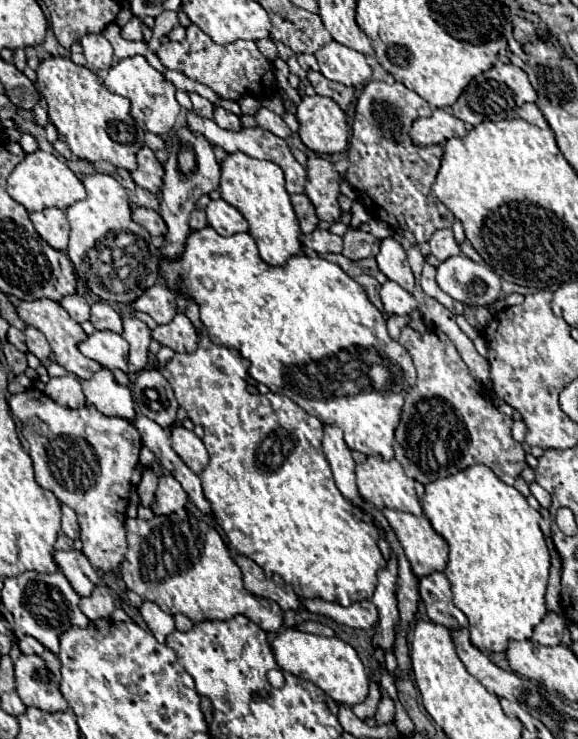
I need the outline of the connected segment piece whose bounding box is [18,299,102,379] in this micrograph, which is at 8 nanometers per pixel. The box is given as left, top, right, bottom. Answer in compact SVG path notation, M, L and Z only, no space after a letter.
M40 299L40 301L20 301L18 305L18 315L26 321L26 325L32 325L36 329L40 329L50 347L52 347L52 353L54 353L54 359L58 365L62 365L66 371L74 373L78 379L86 379L86 377L92 377L94 373L98 373L98 369L102 369L100 363L84 357L78 349L78 345L88 337L84 333L84 329L60 307L60 303L56 301L50 301L50 299Z

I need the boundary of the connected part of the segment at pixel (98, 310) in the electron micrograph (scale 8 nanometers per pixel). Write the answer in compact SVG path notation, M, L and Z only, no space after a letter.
M98 301L92 305L92 317L90 323L98 329L98 331L114 331L114 333L122 333L122 317L104 301Z

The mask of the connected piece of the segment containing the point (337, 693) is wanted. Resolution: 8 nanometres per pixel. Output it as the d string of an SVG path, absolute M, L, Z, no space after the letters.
M286 629L286 631L280 631L272 639L270 645L274 651L276 663L284 671L288 671L296 677L302 677L306 681L312 681L338 705L352 707L352 705L362 703L366 699L368 685L370 685L368 675L366 675L366 667L360 661L354 647L350 647L348 643L344 643L336 637L318 637L318 635L302 633L296 629Z

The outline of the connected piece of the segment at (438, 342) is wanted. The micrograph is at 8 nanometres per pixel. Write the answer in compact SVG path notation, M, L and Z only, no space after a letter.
M410 327L402 329L398 343L412 355L418 373L416 385L406 395L394 443L396 459L406 475L428 485L430 481L480 463L490 467L506 485L514 485L526 461L522 445L512 439L512 419L502 415L496 405L480 393L482 385L470 377L454 343L438 329L418 333Z

